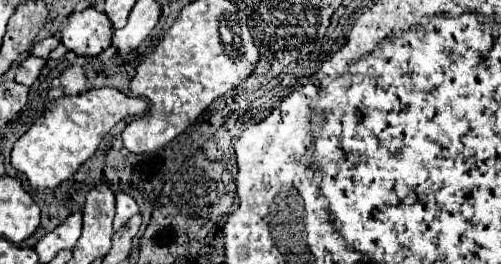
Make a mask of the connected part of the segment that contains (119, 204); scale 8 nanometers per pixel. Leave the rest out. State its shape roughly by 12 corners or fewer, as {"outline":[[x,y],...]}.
{"outline":[[116,194],[114,230],[120,230],[138,204],[130,194]]}

